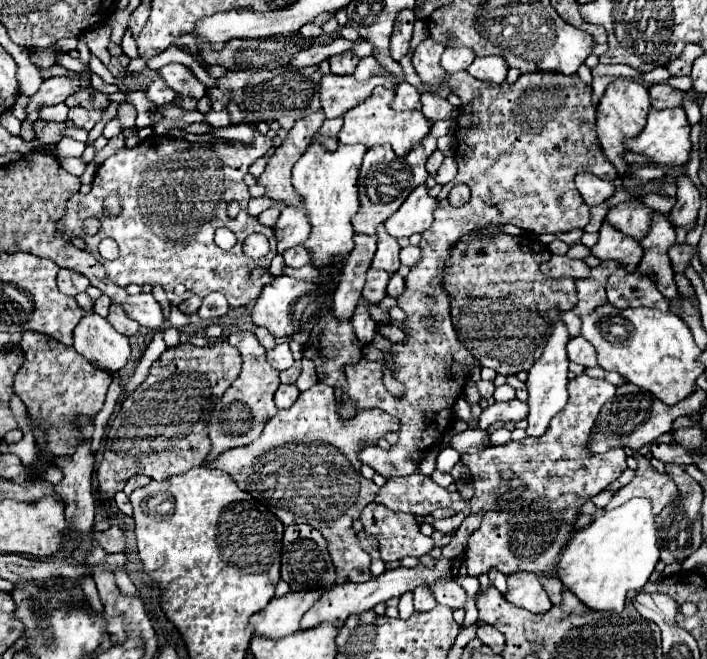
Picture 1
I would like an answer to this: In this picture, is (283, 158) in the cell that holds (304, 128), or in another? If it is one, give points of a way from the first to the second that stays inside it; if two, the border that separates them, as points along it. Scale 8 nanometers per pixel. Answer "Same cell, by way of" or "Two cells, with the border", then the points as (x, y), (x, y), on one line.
Same cell, by way of (287, 142)

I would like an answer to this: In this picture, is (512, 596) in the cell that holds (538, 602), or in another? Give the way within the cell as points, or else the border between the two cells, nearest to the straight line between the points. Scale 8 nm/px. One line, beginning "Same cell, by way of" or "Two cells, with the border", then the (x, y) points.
Same cell, by way of (525, 601)

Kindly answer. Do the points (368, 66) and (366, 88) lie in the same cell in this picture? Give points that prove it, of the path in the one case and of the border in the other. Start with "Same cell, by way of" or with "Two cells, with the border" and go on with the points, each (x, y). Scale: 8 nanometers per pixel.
Two cells, with the border (352, 74), (352, 77), (354, 77), (354, 79), (357, 79), (359, 82), (366, 82), (369, 81), (373, 76), (378, 76), (392, 80), (397, 86)

